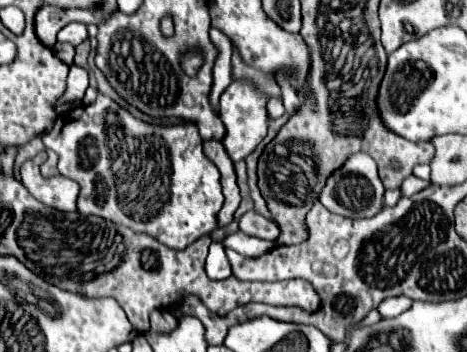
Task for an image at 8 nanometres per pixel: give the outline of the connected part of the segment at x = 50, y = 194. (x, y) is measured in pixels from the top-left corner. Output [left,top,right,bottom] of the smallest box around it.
[21,153,79,211]

